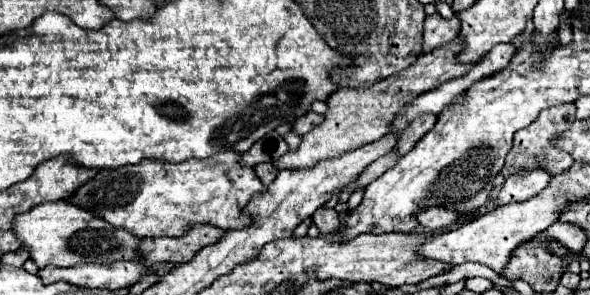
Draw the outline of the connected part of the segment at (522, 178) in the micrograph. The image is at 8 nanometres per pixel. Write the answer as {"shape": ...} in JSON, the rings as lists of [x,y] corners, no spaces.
{"shape":[[[532,168],[532,170],[516,172],[510,178],[506,178],[506,182],[500,188],[494,202],[498,206],[502,206],[502,204],[510,204],[510,202],[528,200],[528,198],[536,196],[538,192],[542,192],[548,186],[550,178],[552,176],[544,168]]]}

